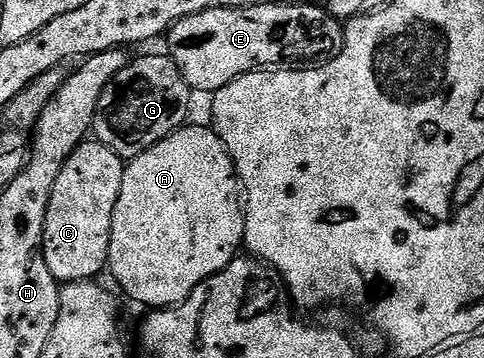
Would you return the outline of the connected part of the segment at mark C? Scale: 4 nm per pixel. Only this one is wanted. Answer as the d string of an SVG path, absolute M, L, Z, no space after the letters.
M95 139L84 140L66 159L54 183L44 224L44 258L46 267L50 267L50 275L54 275L56 281L90 281L99 278L100 272L105 272L110 251L114 207L118 203L118 191L122 191L125 164L125 158L118 156L110 147Z

